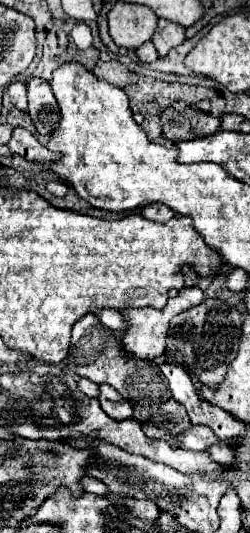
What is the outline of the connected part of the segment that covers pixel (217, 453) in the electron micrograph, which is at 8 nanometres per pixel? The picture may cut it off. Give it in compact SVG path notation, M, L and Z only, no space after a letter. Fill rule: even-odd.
M214 447L214 449L210 449L210 455L218 463L230 463L230 461L234 461L234 451L228 449L228 447Z

